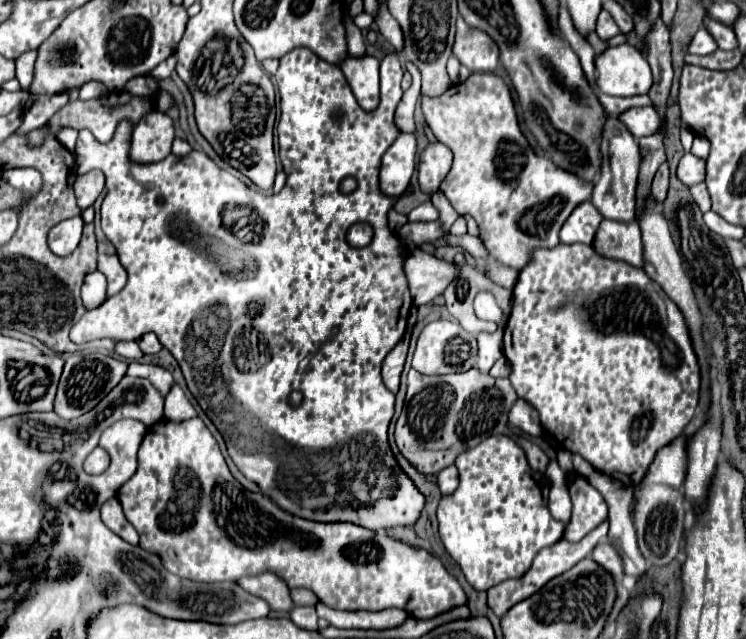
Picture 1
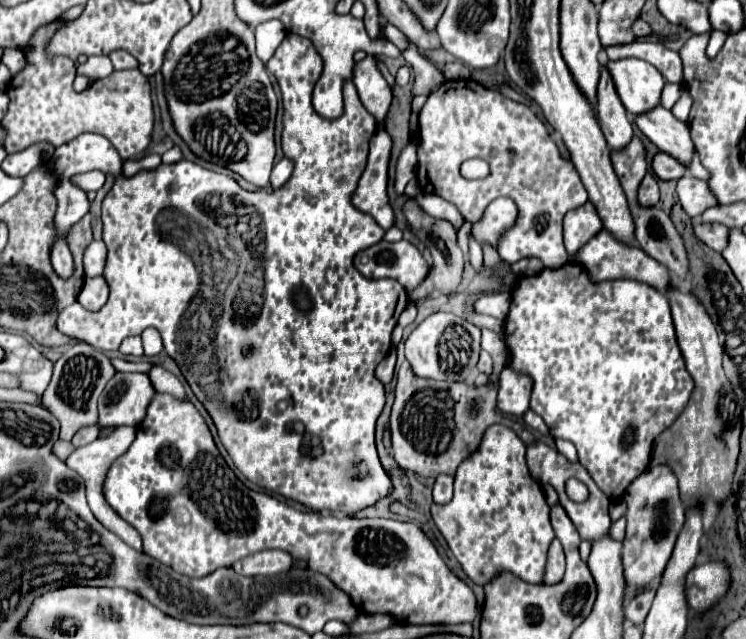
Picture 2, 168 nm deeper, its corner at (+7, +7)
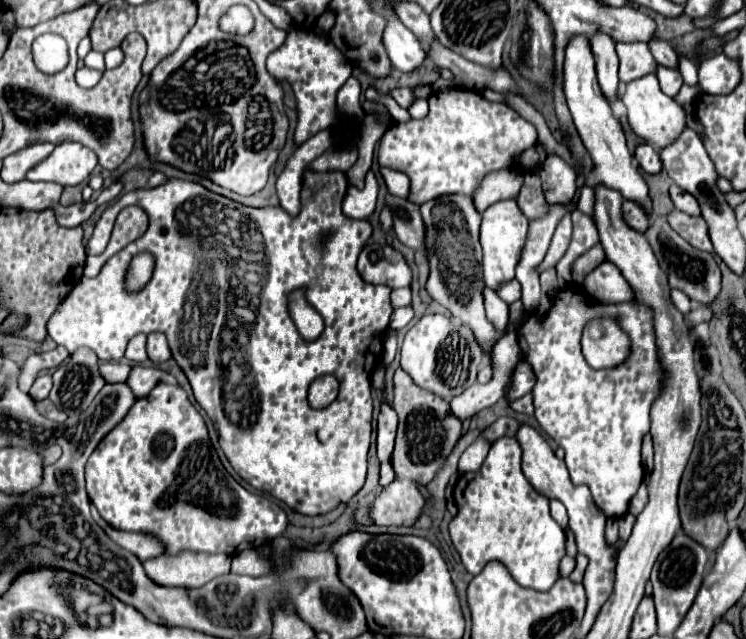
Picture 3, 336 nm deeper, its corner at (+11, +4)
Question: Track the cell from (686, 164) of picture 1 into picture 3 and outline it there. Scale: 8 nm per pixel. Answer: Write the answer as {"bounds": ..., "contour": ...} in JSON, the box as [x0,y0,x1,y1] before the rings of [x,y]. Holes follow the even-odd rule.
{"bounds":[635,144,661,174],"contour":[[[639,144],[635,148],[635,160],[639,162],[639,166],[647,172],[647,174],[657,174],[661,170],[661,160],[659,154],[655,152],[655,148],[651,144]]]}

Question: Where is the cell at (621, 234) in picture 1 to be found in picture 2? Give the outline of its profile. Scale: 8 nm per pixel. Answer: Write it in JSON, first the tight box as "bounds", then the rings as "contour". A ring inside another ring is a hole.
{"bounds":[579,229,669,293],"contour":[[[603,229],[589,241],[585,243],[581,249],[579,249],[579,259],[583,263],[583,267],[589,271],[591,279],[593,281],[603,281],[603,279],[619,279],[619,277],[625,277],[625,279],[637,279],[637,281],[643,281],[647,285],[653,285],[655,289],[659,289],[661,293],[665,293],[667,285],[669,285],[669,271],[659,263],[659,261],[653,261],[649,255],[645,255],[643,249],[635,247],[635,245],[621,245],[621,241],[617,241],[617,237],[613,237],[611,233],[605,233]]]}

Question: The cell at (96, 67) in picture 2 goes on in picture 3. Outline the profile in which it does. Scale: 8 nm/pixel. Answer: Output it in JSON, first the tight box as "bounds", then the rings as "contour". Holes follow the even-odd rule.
{"bounds":[84,52,105,70],"contour":[[[89,52],[84,58],[85,66],[89,68],[95,68],[95,70],[105,70],[105,64],[103,64],[103,54],[101,52]]]}

